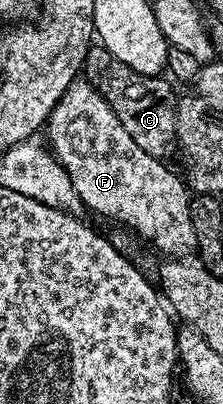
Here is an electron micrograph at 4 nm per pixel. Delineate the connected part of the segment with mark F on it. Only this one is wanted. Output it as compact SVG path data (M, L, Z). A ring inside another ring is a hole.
M78 80L70 84L67 92L59 100L59 104L55 104L55 108L49 113L48 130L50 142L48 145L61 167L67 172L67 176L71 176L71 184L81 198L82 207L86 211L94 210L105 218L114 218L115 221L130 226L125 228L132 231L134 235L137 233L139 237L146 238L155 249L162 250L162 255L183 258L196 251L189 207L191 191L186 179L182 175L180 178L175 171L168 170L162 159L143 152L143 148L139 148L139 144L131 140L127 128L119 124L107 100L103 100L103 96L95 92L91 83Z

